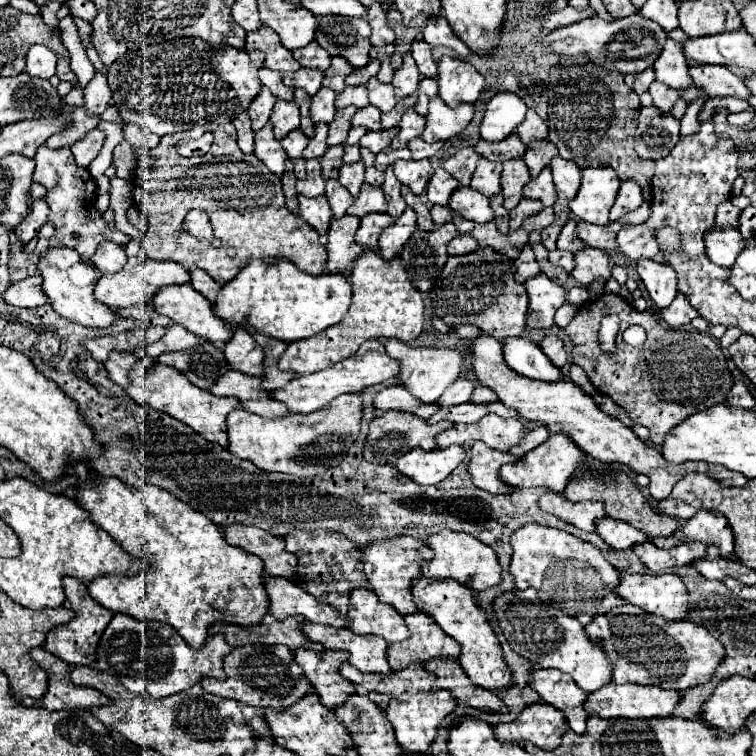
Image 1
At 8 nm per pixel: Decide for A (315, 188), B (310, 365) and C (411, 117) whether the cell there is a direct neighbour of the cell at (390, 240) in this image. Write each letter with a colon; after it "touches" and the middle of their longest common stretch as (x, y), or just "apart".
A: apart
B: touches (386, 258)
C: apart

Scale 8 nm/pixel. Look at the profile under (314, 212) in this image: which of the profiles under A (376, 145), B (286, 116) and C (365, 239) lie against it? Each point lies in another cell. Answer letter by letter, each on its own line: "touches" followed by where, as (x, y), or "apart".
A: apart
B: apart
C: apart

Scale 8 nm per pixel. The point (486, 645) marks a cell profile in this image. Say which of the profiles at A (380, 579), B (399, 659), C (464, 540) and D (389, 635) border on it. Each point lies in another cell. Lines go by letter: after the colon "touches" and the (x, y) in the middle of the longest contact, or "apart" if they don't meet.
A: touches (411, 594)
B: touches (442, 630)
C: touches (449, 578)
D: apart

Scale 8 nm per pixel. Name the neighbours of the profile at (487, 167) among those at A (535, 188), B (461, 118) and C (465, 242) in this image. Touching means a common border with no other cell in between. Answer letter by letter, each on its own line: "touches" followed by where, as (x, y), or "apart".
A: apart
B: apart
C: apart

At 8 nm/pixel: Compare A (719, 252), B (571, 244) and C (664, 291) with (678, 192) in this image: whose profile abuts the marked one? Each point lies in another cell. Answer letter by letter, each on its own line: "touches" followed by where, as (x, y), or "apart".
A: touches (704, 238)
B: apart
C: touches (644, 256)

